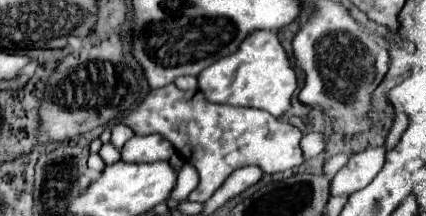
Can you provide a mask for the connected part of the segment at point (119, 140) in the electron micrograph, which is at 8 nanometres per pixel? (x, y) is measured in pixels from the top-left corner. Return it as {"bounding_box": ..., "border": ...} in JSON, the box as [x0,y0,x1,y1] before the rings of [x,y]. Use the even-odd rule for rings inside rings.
{"bounding_box":[110,126,134,148],"border":[[[114,126],[114,132],[112,132],[110,142],[112,142],[116,148],[122,148],[124,142],[126,142],[130,136],[134,136],[134,132],[132,132],[130,128],[126,128],[126,126]]]}

